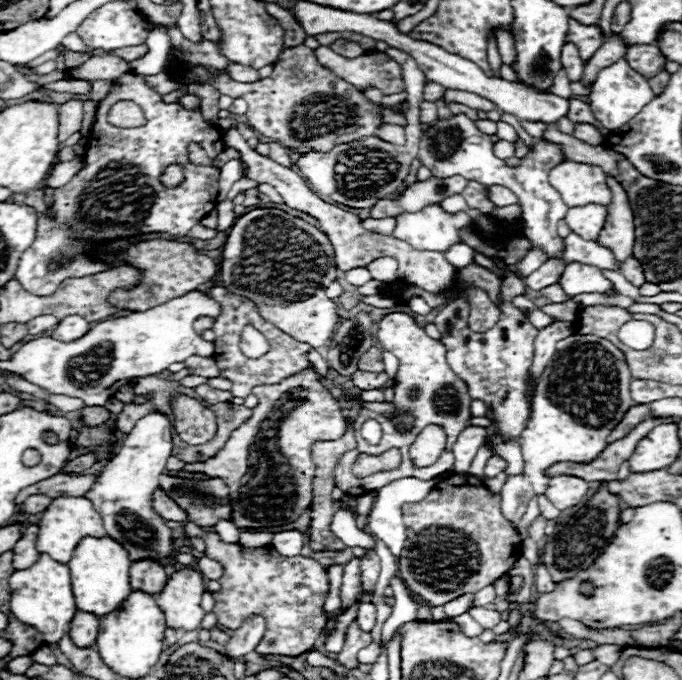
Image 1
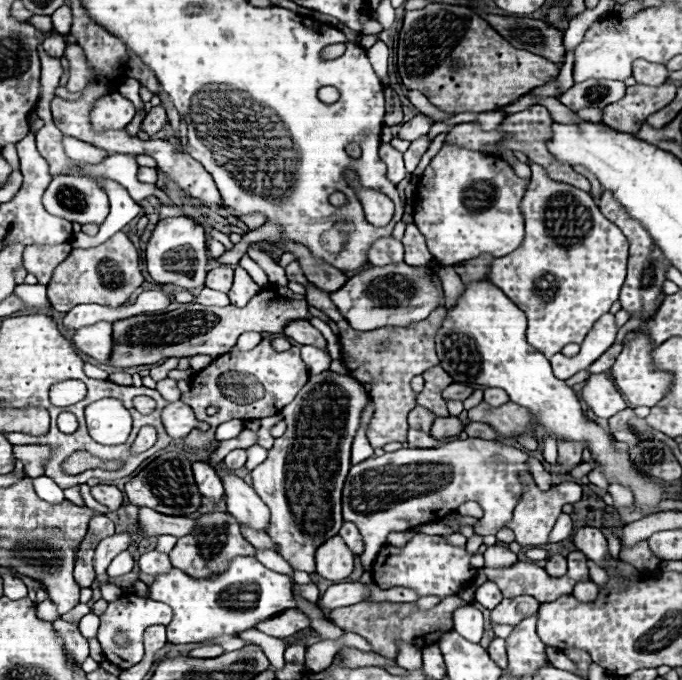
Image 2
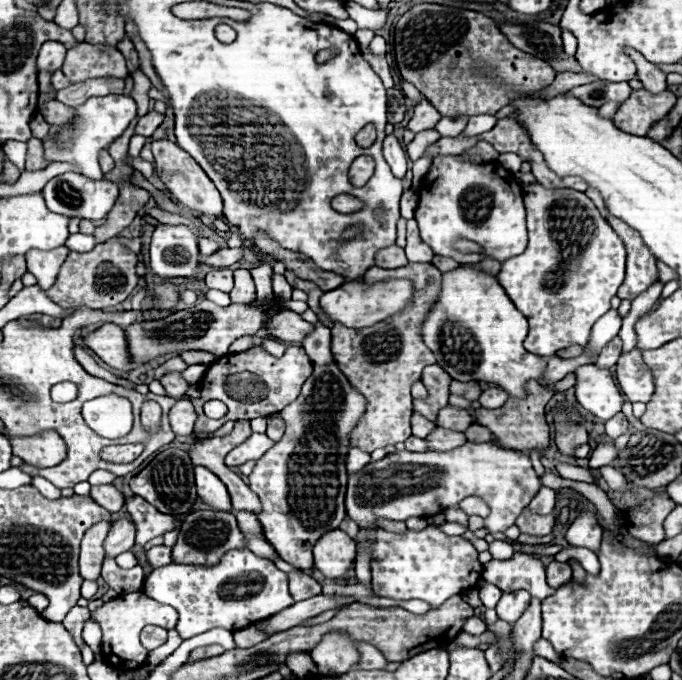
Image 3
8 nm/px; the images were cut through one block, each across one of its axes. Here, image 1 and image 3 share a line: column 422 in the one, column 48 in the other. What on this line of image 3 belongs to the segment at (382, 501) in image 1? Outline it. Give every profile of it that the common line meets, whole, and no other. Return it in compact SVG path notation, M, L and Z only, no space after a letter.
M34 476L34 478L32 478L32 484L34 484L46 498L50 498L50 500L62 496L62 494L60 494L60 488L56 488L52 482L48 482L48 480L42 478L42 476Z

